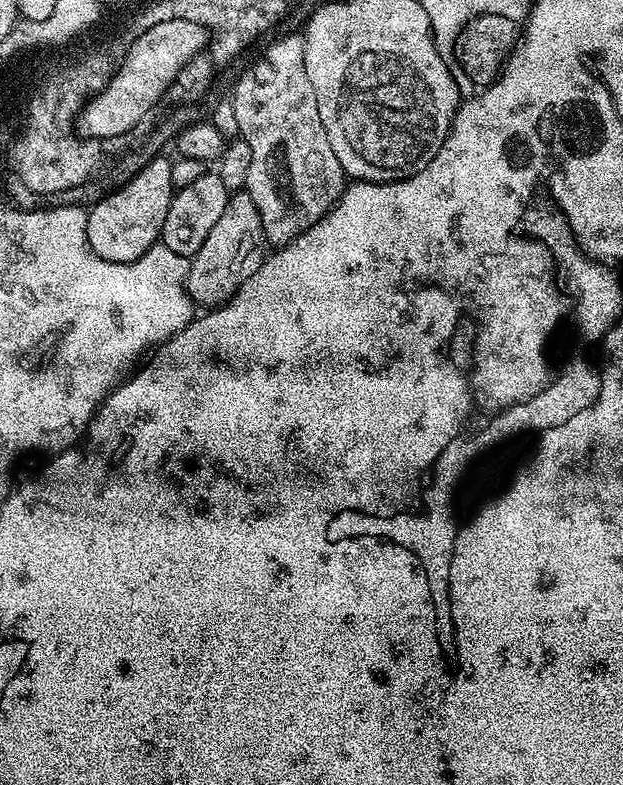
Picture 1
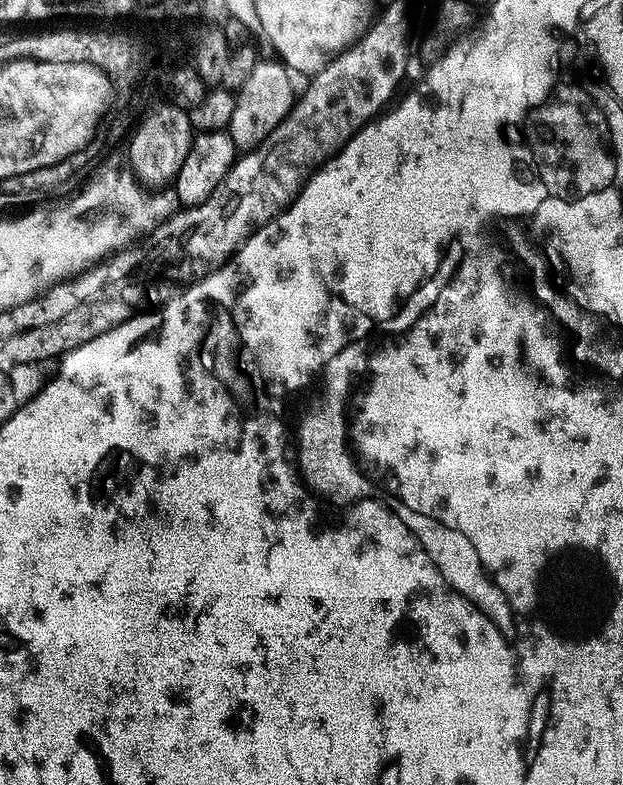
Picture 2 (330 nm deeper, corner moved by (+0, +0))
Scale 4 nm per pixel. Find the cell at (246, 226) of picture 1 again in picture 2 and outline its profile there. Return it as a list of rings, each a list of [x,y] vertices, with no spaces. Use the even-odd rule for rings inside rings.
[[[272,60],[254,65],[252,73],[241,82],[240,92],[235,93],[234,114],[230,114],[226,131],[241,153],[256,149],[287,118],[288,112],[298,99],[297,89],[292,89],[293,77],[289,69],[283,63]]]

